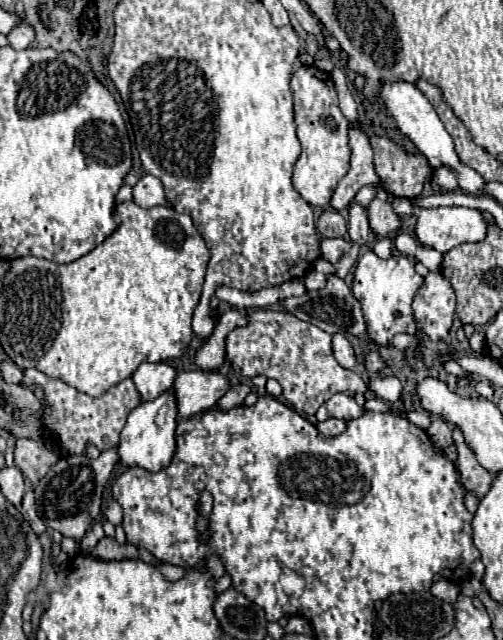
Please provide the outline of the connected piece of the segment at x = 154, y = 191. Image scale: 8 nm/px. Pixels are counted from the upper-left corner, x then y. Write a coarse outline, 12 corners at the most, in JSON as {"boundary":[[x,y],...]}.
{"boundary":[[144,175],[134,185],[134,203],[170,205],[162,181]]}

